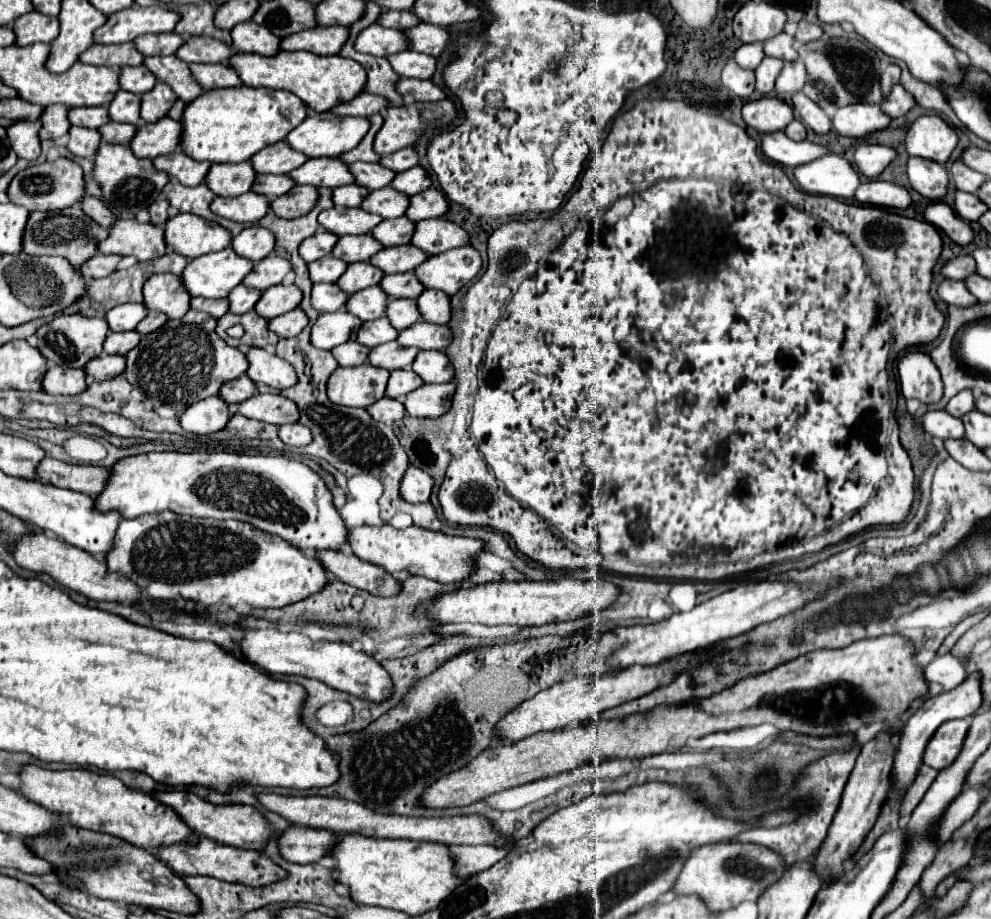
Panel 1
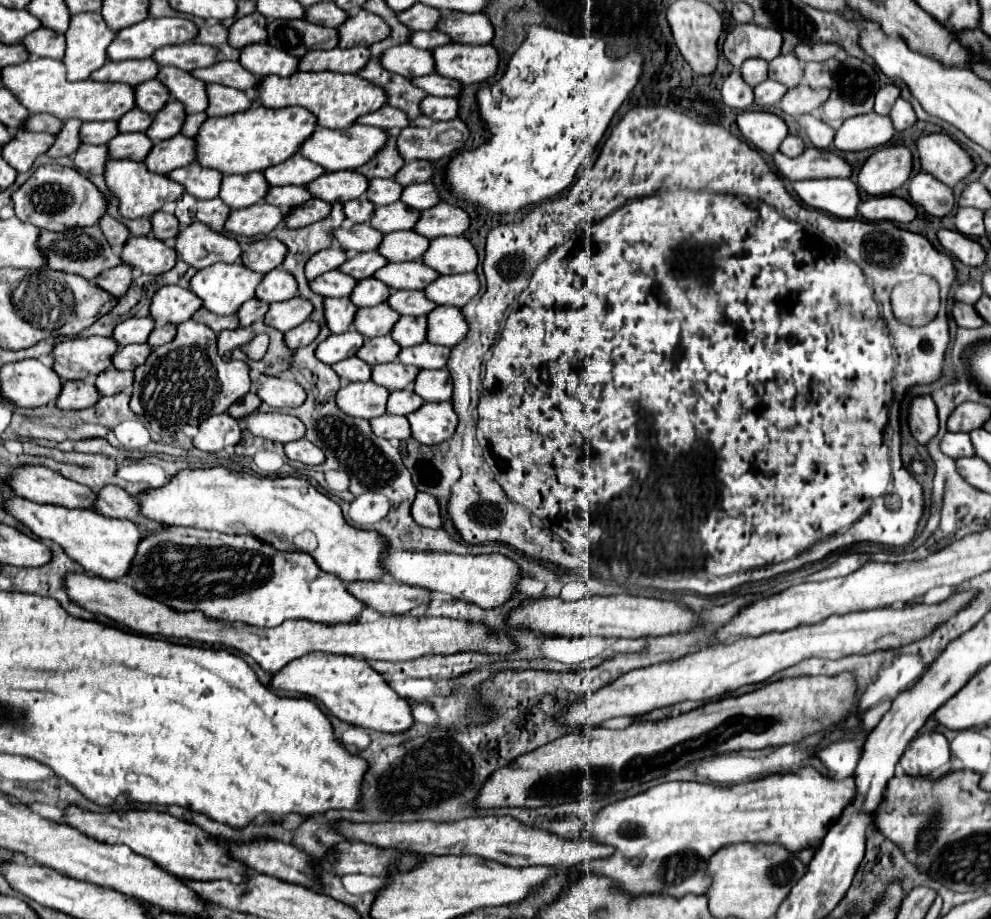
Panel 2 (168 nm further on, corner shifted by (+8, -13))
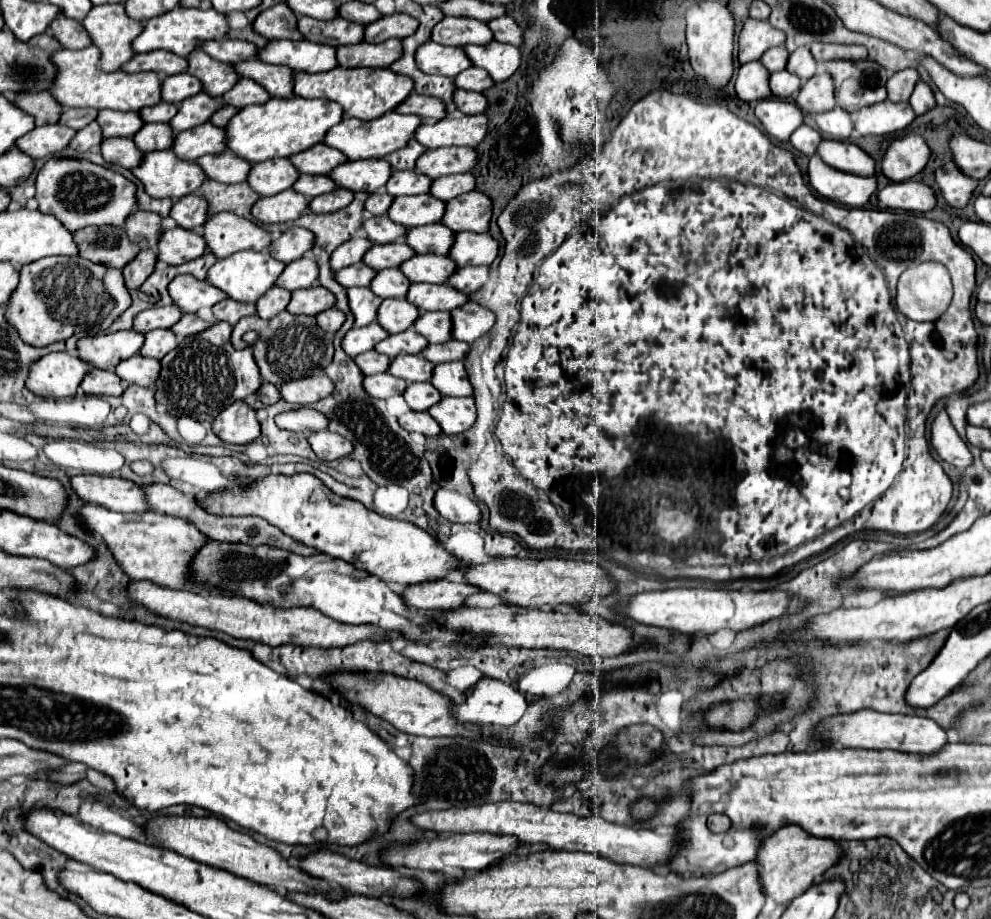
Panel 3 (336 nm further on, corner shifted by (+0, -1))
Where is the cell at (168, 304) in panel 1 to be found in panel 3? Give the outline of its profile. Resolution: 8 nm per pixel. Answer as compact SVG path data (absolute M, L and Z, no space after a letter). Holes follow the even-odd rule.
M179 274L169 284L169 296L173 304L181 308L181 312L197 312L201 306L215 306L219 300L225 300L227 294L207 284L205 280L197 280L191 274Z

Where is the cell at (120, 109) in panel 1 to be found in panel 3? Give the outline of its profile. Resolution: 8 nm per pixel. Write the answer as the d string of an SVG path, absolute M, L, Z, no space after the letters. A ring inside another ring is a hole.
M159 102L155 106L141 108L139 116L143 122L167 122L167 120L171 120L171 116L175 116L175 112L177 112L177 104Z

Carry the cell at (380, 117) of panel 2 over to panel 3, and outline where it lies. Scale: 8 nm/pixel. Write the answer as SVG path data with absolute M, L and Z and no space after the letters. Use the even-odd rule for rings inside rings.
M411 94L409 98L405 98L395 112L401 114L415 114L421 120L441 120L445 118L445 106L441 100L435 100L433 96L419 96L419 94Z

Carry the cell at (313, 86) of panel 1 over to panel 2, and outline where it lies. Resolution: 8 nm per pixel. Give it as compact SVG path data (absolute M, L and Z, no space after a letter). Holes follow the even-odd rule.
M297 72L295 76L267 76L259 82L257 90L261 92L261 102L267 108L285 108L285 106L303 106L317 116L317 124L331 130L345 130L355 124L363 114L379 110L387 104L387 94L383 88L363 80L357 74L335 74L335 72Z

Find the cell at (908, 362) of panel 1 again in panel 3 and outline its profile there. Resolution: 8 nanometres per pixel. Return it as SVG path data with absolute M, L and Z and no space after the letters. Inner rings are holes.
M939 410L931 424L931 446L945 462L957 468L967 468L973 462L971 452L955 432L945 410Z

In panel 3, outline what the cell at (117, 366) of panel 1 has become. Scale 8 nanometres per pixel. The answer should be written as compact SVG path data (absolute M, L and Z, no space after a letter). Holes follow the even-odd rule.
M135 354L135 356L119 362L119 366L115 368L115 374L127 384L149 386L155 382L155 376L159 374L159 360L143 358L143 356Z

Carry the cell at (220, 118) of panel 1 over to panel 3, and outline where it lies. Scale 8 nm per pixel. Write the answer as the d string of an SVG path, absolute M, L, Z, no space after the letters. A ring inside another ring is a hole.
M271 98L265 104L241 108L225 126L225 144L235 156L255 164L275 156L291 156L319 144L325 132L343 120L343 110L331 100L309 98Z

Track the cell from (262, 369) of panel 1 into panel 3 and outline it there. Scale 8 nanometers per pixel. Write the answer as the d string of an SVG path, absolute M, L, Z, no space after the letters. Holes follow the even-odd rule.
M317 374L299 380L289 380L279 386L279 392L281 398L285 398L287 402L307 406L329 396L333 392L333 382L325 374Z

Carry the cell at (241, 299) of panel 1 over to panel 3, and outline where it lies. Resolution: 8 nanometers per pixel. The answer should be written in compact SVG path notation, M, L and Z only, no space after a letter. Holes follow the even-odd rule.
M279 286L269 288L259 300L257 300L257 316L263 320L269 320L271 316L279 314L285 310L285 306L291 300L291 292Z

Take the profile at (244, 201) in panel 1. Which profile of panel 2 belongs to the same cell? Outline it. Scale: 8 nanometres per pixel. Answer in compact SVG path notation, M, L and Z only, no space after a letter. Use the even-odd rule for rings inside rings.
M267 202L253 204L249 208L233 210L227 220L227 230L241 236L257 236L257 234L269 234L283 222L285 214L281 208L271 206Z

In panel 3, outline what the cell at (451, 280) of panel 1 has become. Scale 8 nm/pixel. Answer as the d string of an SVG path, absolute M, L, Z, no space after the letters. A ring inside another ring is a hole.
M465 266L457 268L445 284L469 296L475 290L479 290L487 280L489 280L489 266Z

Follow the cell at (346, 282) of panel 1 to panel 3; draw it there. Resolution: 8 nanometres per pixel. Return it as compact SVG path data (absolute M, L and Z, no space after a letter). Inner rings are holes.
M387 268L379 270L377 276L371 282L371 292L381 298L403 298L409 288L409 280L403 276L399 268Z

